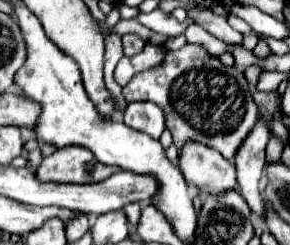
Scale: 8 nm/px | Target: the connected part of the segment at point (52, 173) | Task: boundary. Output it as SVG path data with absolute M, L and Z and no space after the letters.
M67 147L57 149L57 153L43 159L37 169L37 177L43 183L91 183L93 169L105 169L105 177L119 171L115 167L101 165L91 151L83 147Z

